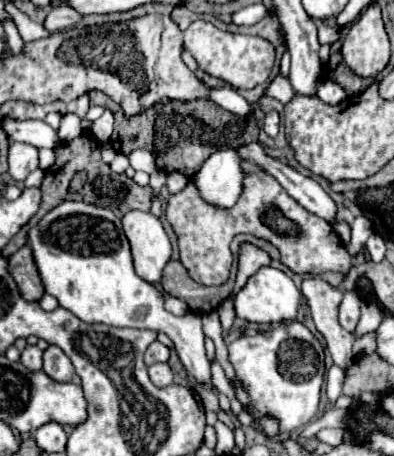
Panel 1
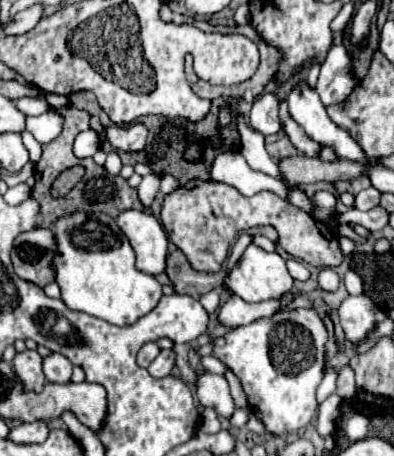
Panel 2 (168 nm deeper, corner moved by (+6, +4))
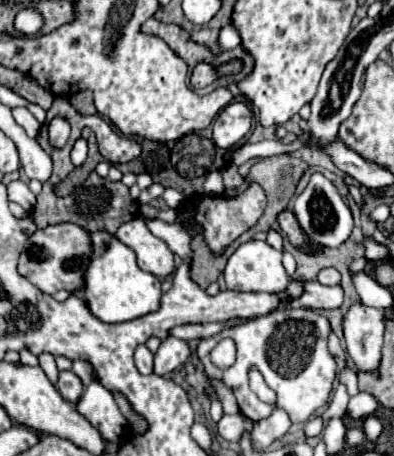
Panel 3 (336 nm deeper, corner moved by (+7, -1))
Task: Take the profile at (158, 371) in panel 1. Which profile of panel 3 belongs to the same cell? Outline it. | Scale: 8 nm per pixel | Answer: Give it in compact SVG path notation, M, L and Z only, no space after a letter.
M165 338L159 346L159 350L155 352L155 374L163 376L163 374L173 372L175 368L185 364L189 354L191 354L191 350L189 350L187 342L179 340L179 338Z

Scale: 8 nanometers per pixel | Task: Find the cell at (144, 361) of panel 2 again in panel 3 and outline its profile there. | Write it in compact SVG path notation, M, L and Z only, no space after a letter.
M141 344L135 350L135 366L141 374L151 374L153 372L153 354L149 352L149 348L145 344Z

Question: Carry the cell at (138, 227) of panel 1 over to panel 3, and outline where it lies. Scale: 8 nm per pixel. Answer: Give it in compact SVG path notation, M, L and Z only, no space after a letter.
M133 218L133 220L125 222L117 230L115 236L125 246L133 248L141 270L151 272L159 278L165 278L175 270L175 254L161 238L151 234L151 230L147 228L147 224L141 218Z

